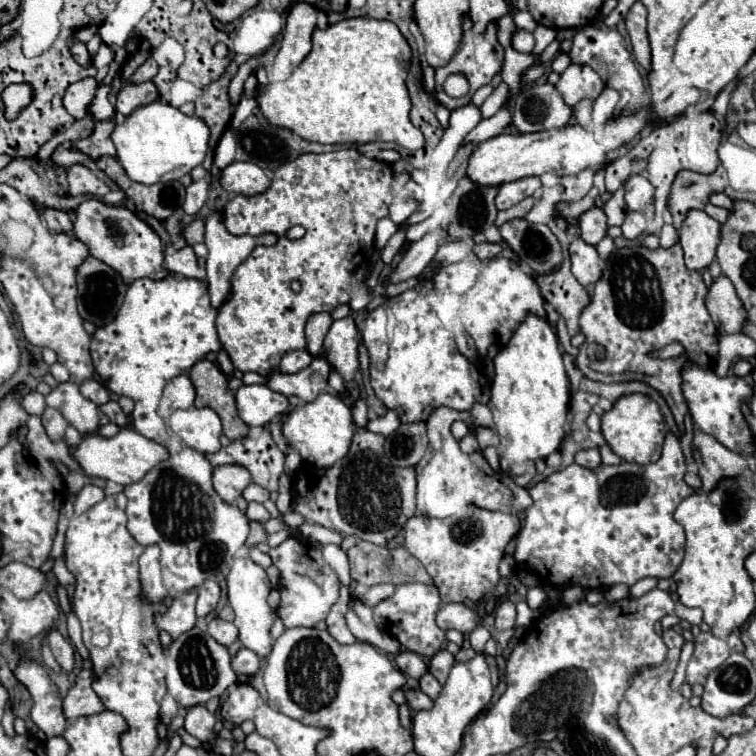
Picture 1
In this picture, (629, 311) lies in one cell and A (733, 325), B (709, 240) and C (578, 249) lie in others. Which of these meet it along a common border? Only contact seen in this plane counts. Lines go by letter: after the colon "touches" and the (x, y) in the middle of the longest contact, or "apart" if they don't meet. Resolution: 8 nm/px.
A: touches (708, 312)
B: touches (684, 261)
C: touches (599, 278)

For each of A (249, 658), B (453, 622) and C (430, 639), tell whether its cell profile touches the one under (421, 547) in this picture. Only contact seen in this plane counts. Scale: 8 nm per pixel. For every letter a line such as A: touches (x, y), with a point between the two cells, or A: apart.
A: apart
B: touches (452, 601)
C: touches (438, 592)

